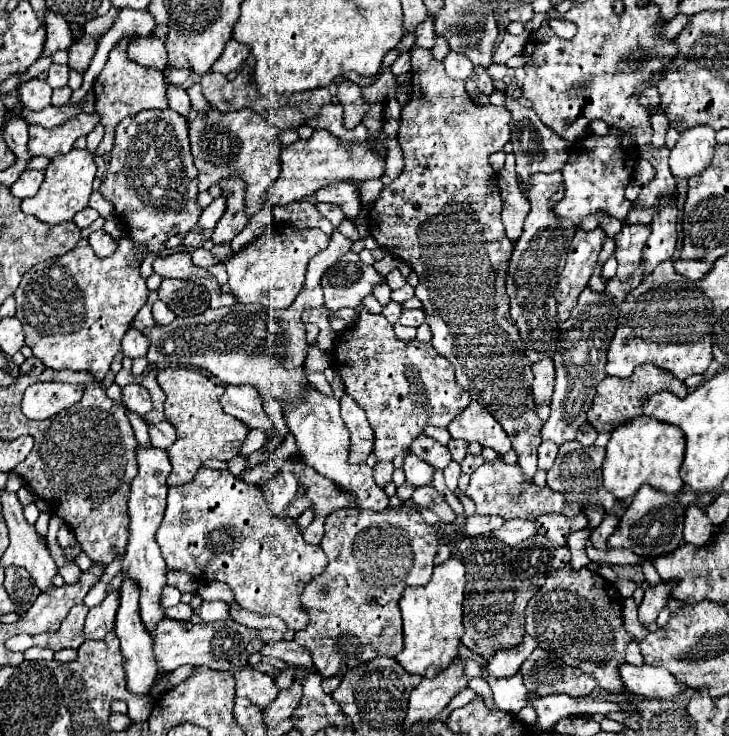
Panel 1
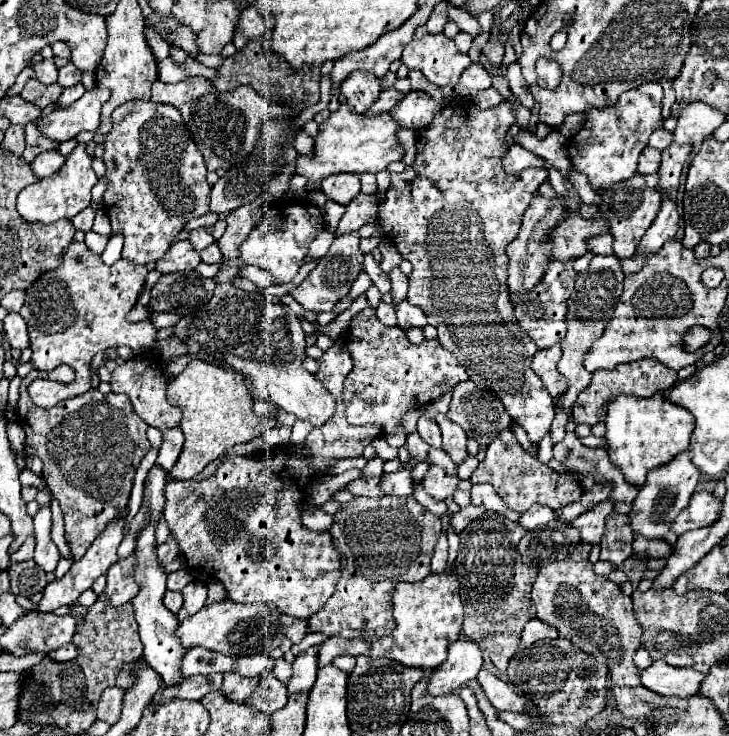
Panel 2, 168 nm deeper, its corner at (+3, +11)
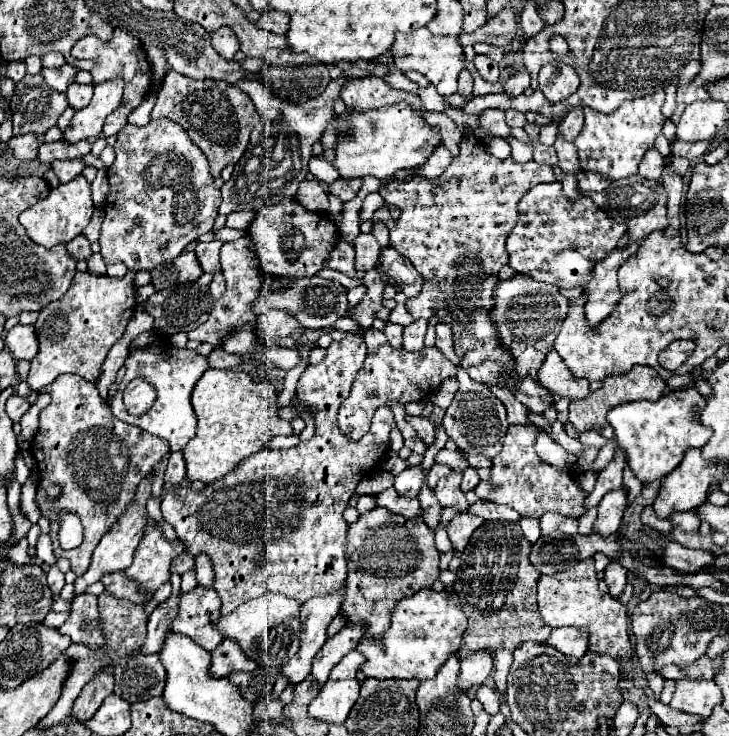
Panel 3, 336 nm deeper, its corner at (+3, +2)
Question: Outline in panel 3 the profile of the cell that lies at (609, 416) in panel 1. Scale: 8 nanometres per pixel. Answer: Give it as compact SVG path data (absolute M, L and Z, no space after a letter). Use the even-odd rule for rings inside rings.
M634 365L628 373L620 373L620 375L612 375L612 377L606 377L602 387L594 393L590 393L588 397L584 399L576 399L570 403L570 423L572 427L578 431L578 433L584 433L584 431L598 431L602 437L606 439L612 439L614 433L610 431L610 425L606 421L606 413L620 405L620 403L626 403L626 401L638 401L638 399L646 399L646 401L656 401L662 397L666 389L666 383L664 379L660 379L660 375L656 373L656 369L648 369L648 365Z

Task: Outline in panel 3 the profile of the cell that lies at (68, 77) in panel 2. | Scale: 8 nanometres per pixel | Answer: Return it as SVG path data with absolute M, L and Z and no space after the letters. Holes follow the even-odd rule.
M72 83L66 91L68 103L72 109L82 109L88 105L88 101L92 99L92 85L80 85L80 83Z

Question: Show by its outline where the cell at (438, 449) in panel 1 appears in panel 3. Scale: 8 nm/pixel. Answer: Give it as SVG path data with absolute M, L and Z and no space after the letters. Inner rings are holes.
M408 415L408 421L410 421L410 425L416 429L418 437L420 437L426 445L432 445L432 443L434 443L434 435L436 435L436 433L434 433L434 425L432 425L428 419Z

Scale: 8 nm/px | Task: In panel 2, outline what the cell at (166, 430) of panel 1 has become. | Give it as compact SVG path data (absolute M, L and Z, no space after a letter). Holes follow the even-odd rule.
M180 428L164 430L164 442L162 442L162 448L160 448L160 454L158 454L158 460L156 460L156 464L164 472L170 472L172 466L176 464L180 452L182 452L182 444L184 444L184 434L182 434Z

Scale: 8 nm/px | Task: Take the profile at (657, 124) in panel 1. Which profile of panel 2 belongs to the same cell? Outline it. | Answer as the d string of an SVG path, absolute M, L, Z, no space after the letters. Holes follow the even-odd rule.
M664 78L664 80L660 80L660 84L662 84L662 88L664 88L664 106L662 106L662 114L664 114L664 120L666 120L666 118L670 116L670 108L672 108L672 104L676 102L676 94L674 94L672 80Z

